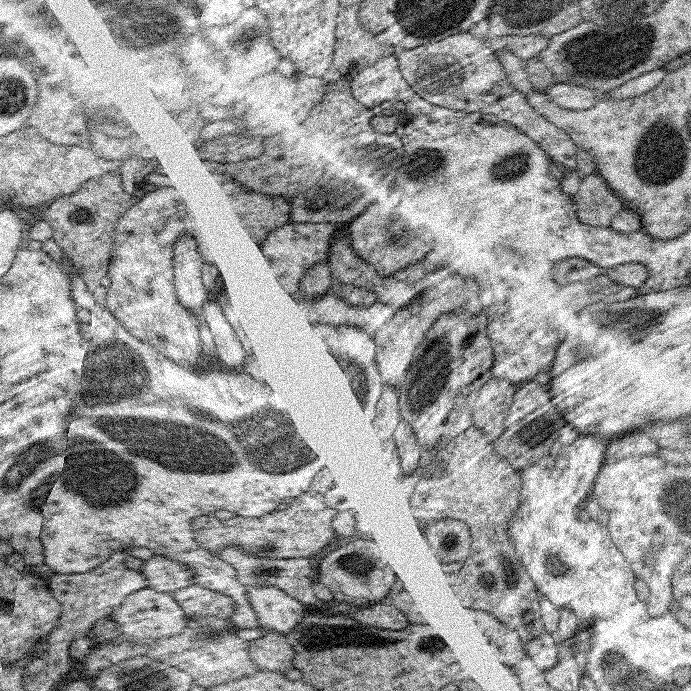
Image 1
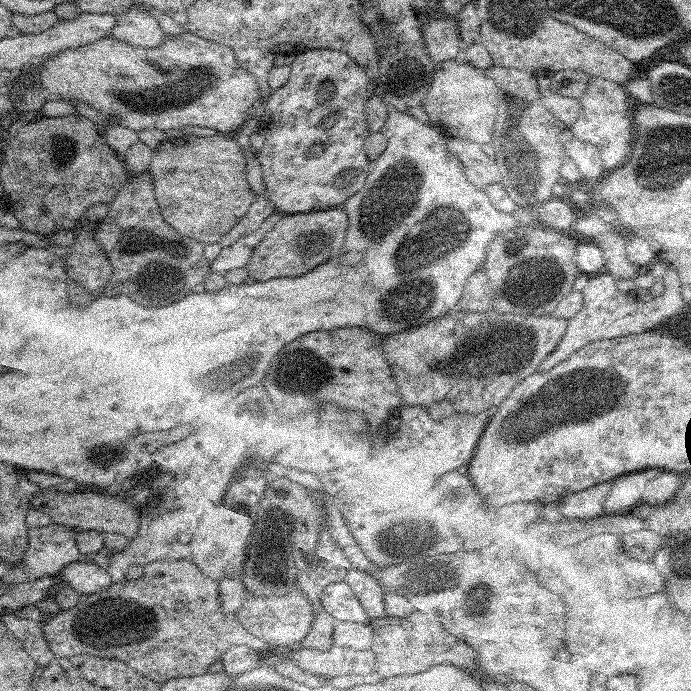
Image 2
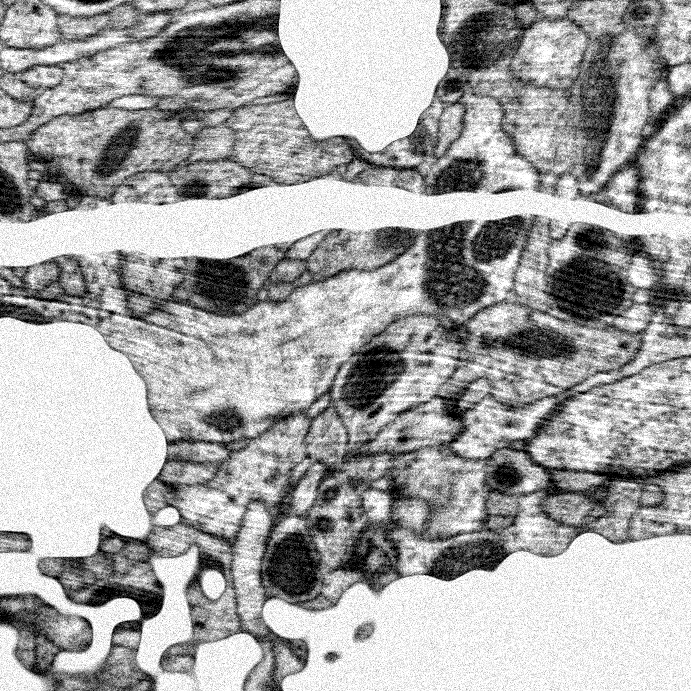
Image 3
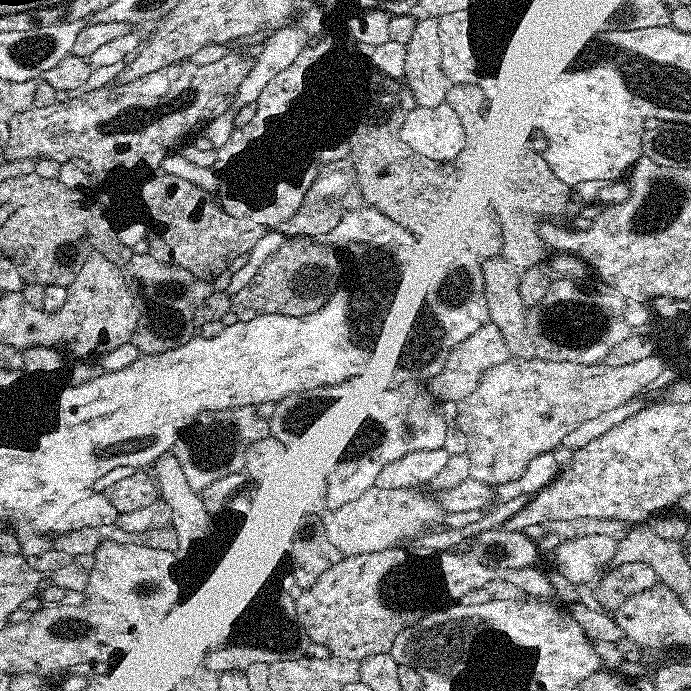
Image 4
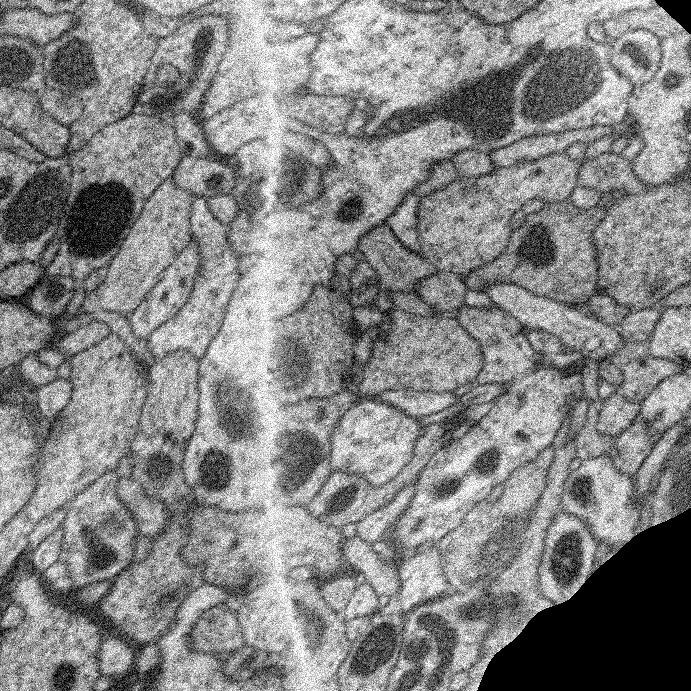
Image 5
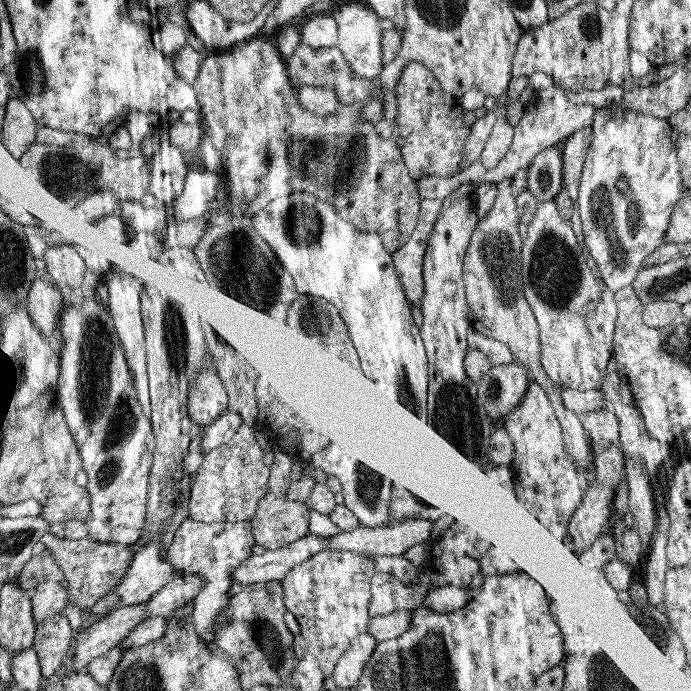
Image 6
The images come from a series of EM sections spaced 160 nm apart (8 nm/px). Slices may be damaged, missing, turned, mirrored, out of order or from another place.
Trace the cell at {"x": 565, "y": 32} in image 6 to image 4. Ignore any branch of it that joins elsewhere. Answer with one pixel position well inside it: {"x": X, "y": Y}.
{"x": 625, "y": 580}

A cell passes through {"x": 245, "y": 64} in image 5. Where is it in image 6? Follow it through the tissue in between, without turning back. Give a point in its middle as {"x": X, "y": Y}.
{"x": 495, "y": 301}

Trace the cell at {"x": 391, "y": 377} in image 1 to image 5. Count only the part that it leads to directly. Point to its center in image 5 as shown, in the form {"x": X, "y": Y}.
{"x": 199, "y": 318}

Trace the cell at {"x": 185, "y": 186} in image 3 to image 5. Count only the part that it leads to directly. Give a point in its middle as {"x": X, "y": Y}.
{"x": 393, "y": 265}

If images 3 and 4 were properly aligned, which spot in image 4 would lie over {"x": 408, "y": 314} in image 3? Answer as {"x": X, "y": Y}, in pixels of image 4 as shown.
{"x": 349, "y": 363}

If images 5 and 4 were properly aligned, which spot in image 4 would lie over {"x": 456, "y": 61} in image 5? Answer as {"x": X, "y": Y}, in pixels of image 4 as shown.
{"x": 4, "y": 478}

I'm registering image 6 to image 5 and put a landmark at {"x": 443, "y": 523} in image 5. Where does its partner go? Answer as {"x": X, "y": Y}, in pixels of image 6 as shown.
{"x": 84, "y": 425}

